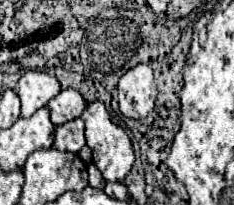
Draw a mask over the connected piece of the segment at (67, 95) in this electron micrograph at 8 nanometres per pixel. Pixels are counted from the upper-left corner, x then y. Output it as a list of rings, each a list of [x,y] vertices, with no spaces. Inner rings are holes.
[[[64,89],[48,101],[48,109],[50,109],[50,117],[54,125],[62,125],[70,119],[80,117],[84,107],[86,107],[86,101],[76,89]]]

